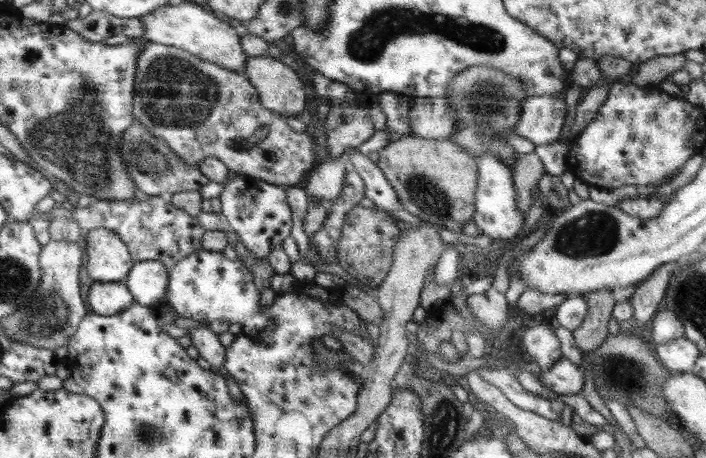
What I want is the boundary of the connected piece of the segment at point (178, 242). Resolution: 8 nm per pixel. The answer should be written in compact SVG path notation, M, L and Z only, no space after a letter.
M167 195L159 196L133 196L129 200L94 200L87 207L74 208L54 207L46 214L36 211L28 220L33 224L34 220L45 218L48 221L55 218L70 218L87 232L92 229L107 228L117 232L122 242L129 249L134 263L142 261L160 261L168 270L180 260L190 256L195 250L201 248L203 227L200 227L196 216L190 216L187 212L176 208Z

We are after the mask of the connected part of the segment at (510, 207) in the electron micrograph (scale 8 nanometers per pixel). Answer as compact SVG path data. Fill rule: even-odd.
M484 153L477 158L477 189L475 192L475 213L471 221L482 230L482 234L492 237L496 242L514 240L522 228L526 214L516 208L516 191L513 185L513 171L492 155Z

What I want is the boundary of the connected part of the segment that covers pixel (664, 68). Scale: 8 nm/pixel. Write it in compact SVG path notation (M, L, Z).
M684 54L663 55L639 63L638 72L632 78L632 83L638 87L659 86L672 73L683 70L686 65Z

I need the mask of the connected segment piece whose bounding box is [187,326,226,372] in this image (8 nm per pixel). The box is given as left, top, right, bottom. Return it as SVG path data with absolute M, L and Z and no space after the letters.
M198 326L190 327L187 333L192 341L192 346L198 350L199 356L202 356L206 362L212 366L212 370L218 372L225 359L225 346L220 343L218 335L214 334L209 327Z

